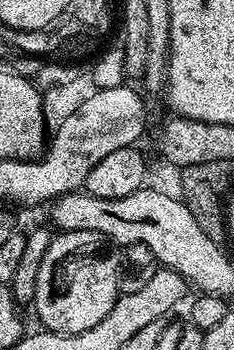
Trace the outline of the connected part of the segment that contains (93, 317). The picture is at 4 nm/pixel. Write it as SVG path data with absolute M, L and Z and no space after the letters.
M62 231L53 236L44 259L40 259L40 275L36 275L32 308L42 324L39 326L52 333L79 333L96 327L120 296L119 253L119 246L108 243L100 233Z

